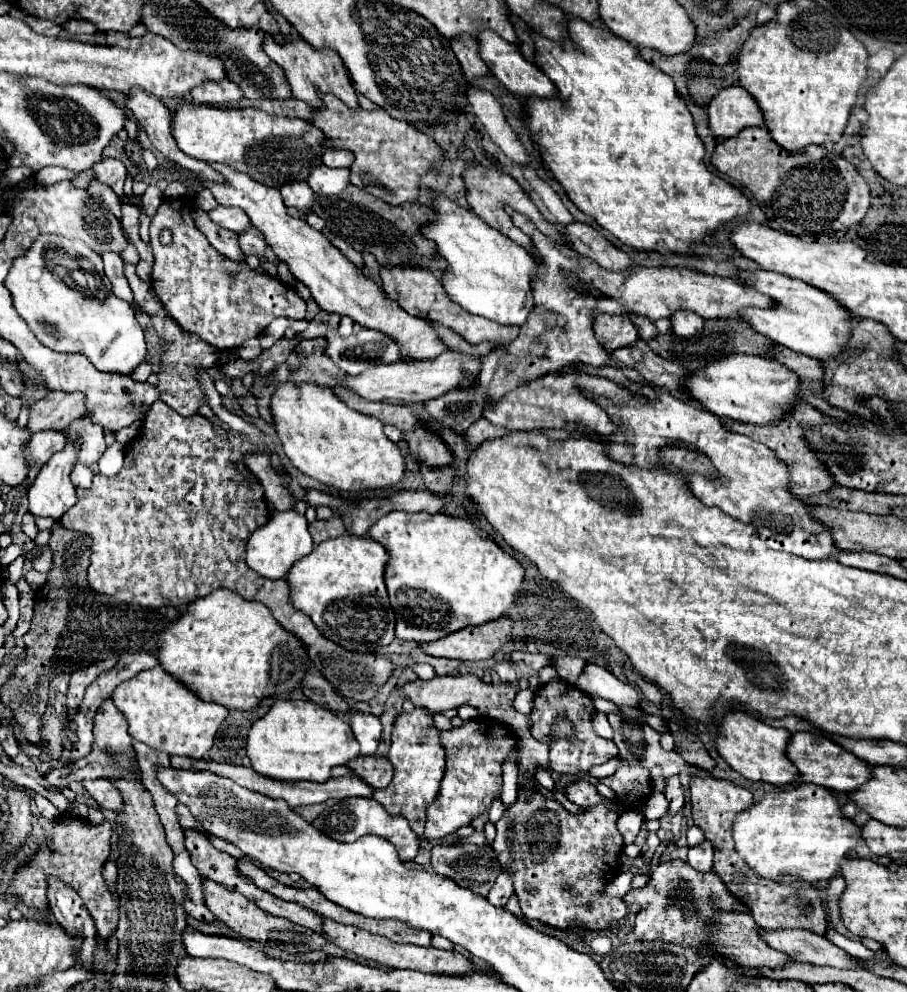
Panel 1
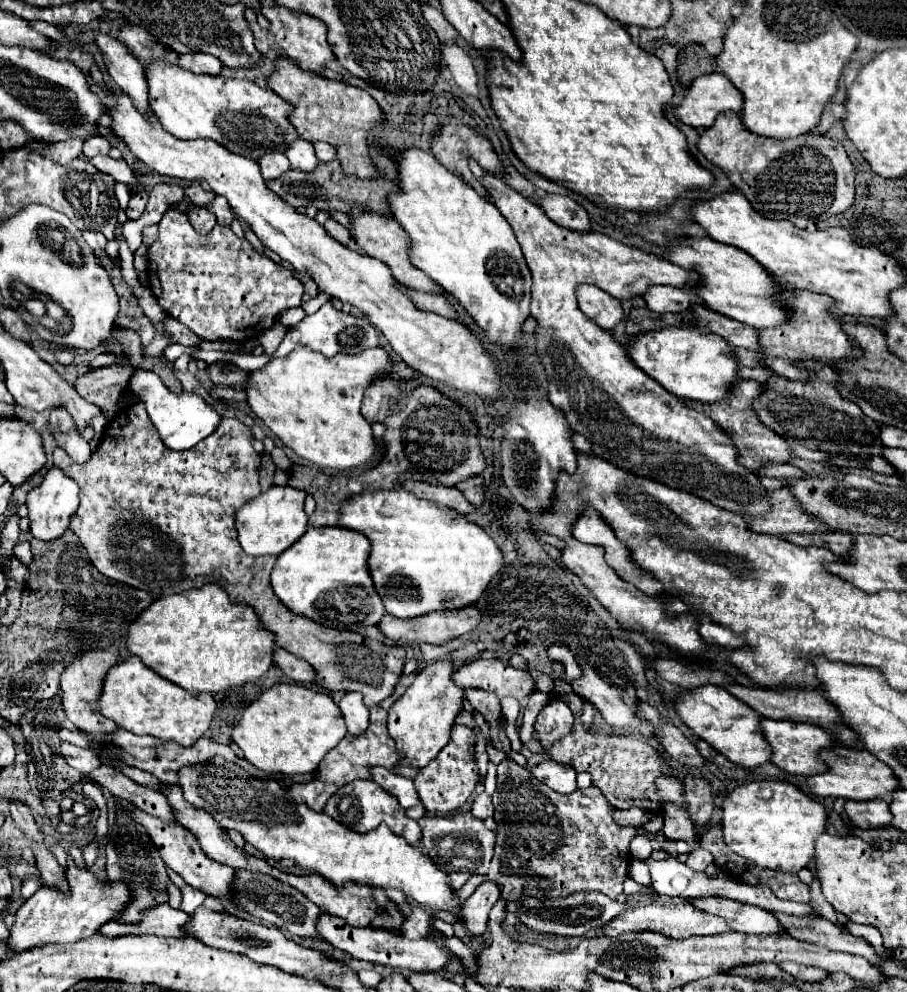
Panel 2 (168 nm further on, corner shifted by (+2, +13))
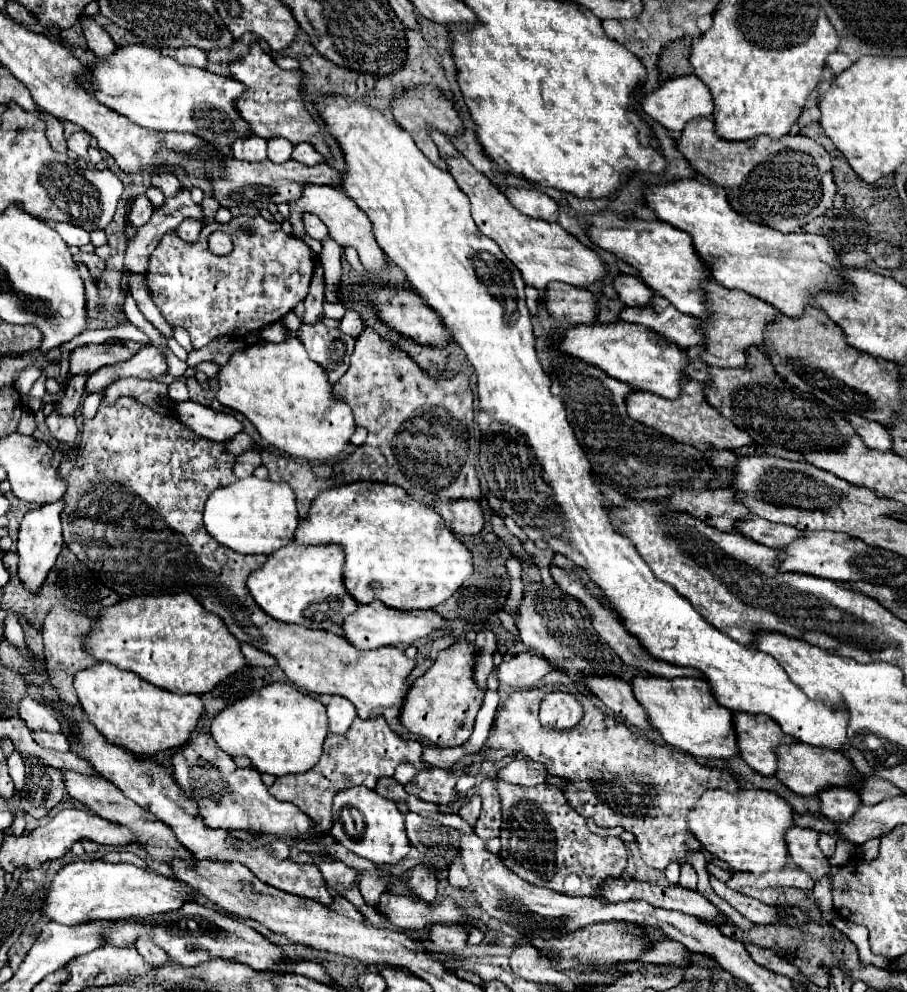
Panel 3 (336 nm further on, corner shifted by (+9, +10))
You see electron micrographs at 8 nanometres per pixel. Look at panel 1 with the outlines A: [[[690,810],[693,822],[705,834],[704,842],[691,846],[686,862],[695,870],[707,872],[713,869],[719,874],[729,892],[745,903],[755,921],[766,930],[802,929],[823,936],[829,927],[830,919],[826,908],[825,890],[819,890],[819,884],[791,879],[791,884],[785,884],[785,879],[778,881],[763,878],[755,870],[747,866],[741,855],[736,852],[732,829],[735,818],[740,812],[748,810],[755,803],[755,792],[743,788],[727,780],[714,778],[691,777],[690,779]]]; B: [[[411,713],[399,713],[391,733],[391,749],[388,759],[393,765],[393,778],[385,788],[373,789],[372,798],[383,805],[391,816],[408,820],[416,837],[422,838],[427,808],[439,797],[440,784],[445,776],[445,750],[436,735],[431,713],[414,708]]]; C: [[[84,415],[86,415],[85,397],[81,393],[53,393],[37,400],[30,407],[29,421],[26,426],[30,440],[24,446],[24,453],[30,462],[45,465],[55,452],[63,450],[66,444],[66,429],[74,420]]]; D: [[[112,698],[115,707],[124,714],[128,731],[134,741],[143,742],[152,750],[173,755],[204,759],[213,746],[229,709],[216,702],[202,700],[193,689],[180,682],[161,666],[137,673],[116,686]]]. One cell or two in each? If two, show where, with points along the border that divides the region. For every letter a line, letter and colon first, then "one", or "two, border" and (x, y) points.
A: two, border (705, 839), (709, 840), (713, 845), (712, 868)
B: one
C: two, border (64, 432), (46, 429), (30, 435)
D: one

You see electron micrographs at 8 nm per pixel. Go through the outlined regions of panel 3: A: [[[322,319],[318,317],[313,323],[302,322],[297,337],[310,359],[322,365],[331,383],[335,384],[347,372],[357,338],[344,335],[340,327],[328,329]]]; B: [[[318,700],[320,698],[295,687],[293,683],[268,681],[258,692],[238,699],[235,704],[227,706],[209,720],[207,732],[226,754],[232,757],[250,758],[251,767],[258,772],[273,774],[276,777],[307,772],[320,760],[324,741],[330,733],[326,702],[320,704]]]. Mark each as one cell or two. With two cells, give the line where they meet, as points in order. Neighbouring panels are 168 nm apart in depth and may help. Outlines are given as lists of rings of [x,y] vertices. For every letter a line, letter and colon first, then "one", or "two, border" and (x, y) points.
A: one
B: one

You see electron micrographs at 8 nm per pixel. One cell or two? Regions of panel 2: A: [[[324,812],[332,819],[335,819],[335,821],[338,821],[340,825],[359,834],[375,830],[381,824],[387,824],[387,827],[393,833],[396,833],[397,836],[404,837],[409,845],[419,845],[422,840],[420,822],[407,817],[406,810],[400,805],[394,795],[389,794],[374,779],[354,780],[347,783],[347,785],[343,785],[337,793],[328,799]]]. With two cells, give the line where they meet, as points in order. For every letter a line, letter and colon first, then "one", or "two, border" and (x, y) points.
A: one

